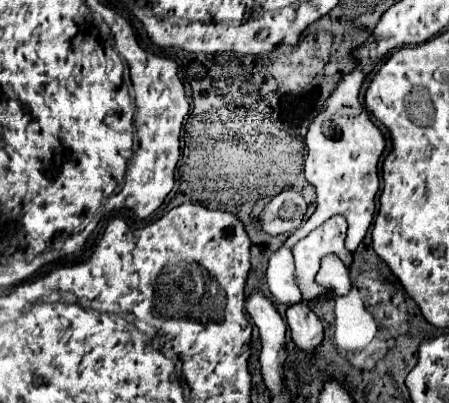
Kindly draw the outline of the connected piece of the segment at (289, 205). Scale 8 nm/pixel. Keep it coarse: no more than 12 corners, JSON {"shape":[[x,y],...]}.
{"shape":[[294,190],[274,196],[260,214],[270,236],[290,234],[306,214]]}

